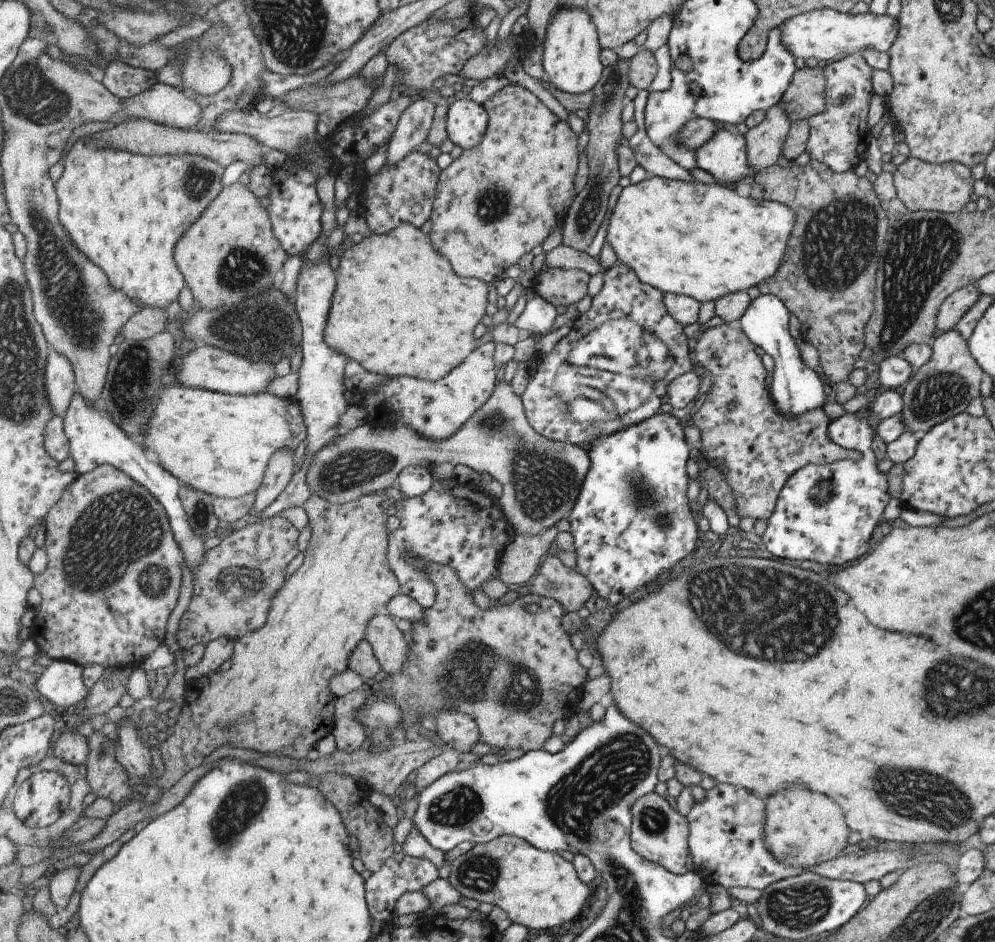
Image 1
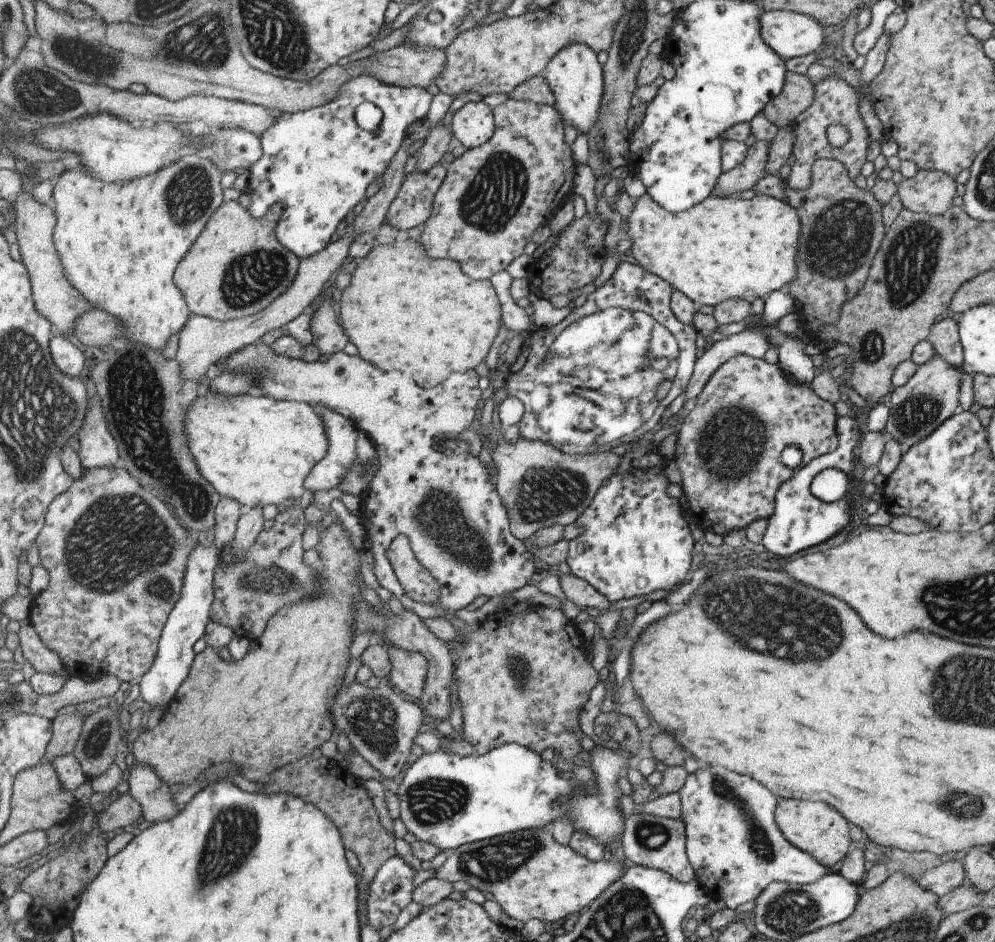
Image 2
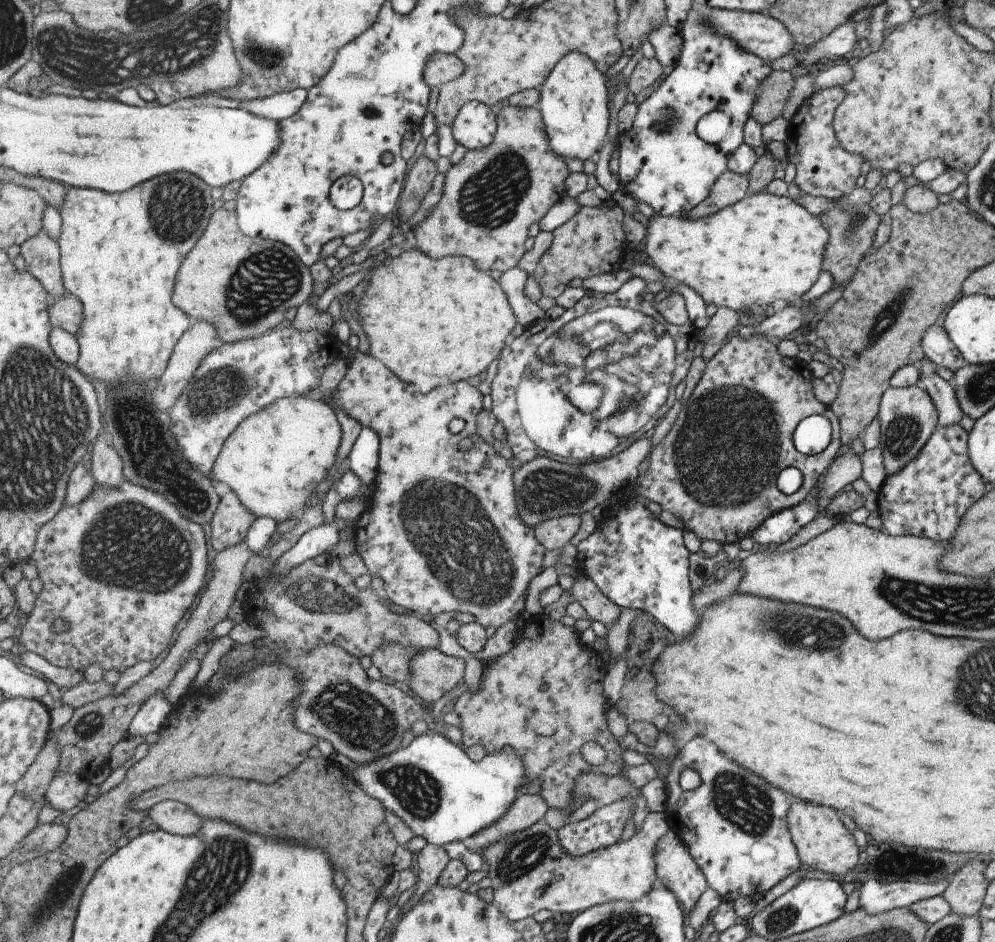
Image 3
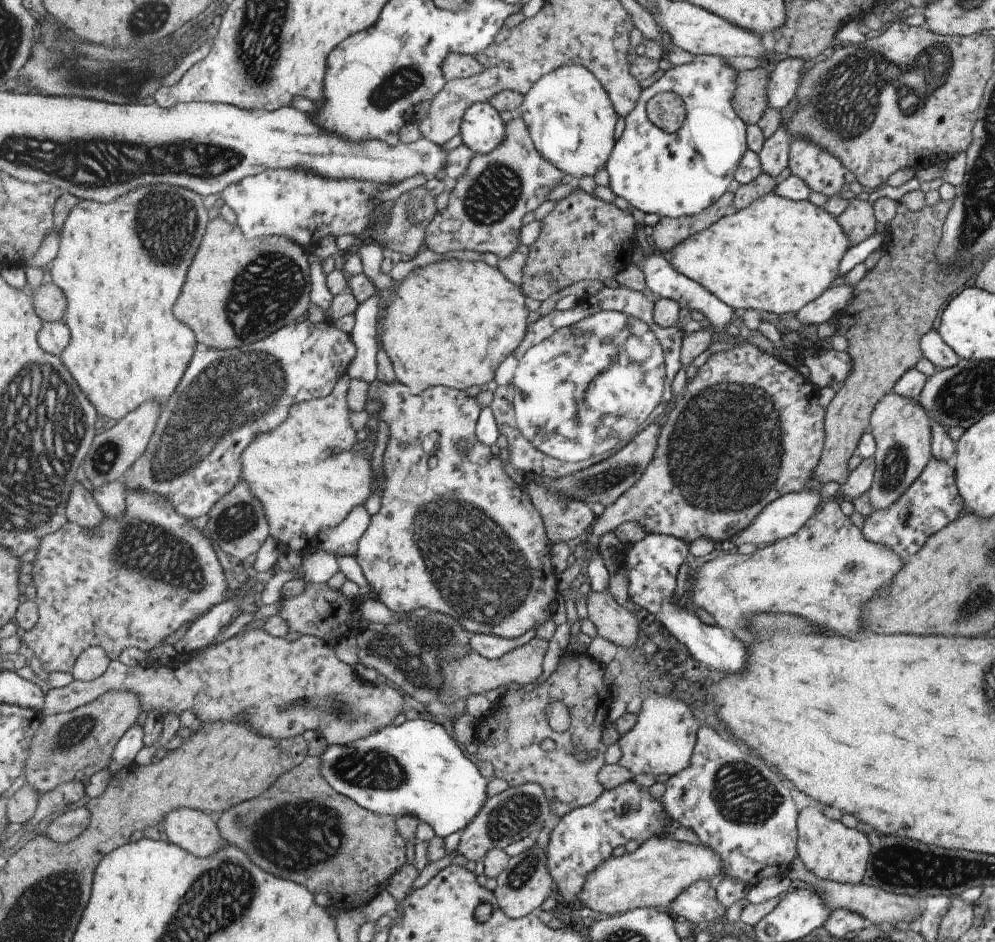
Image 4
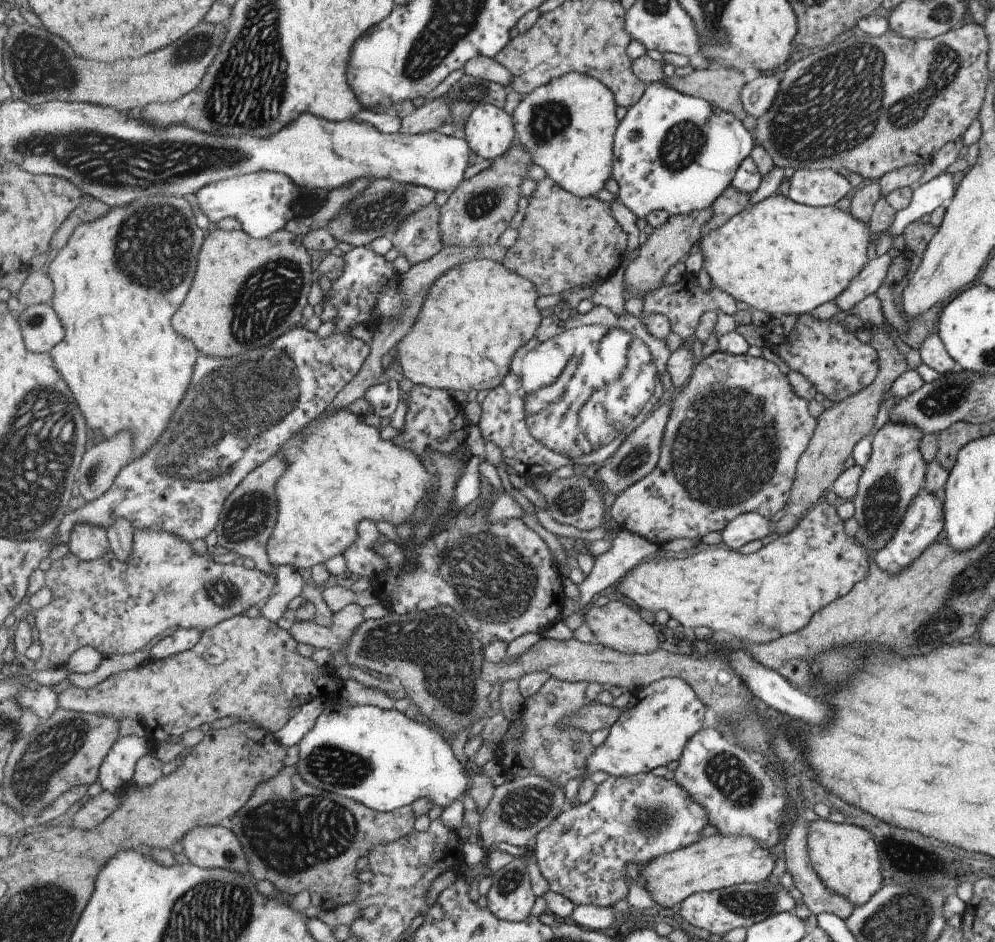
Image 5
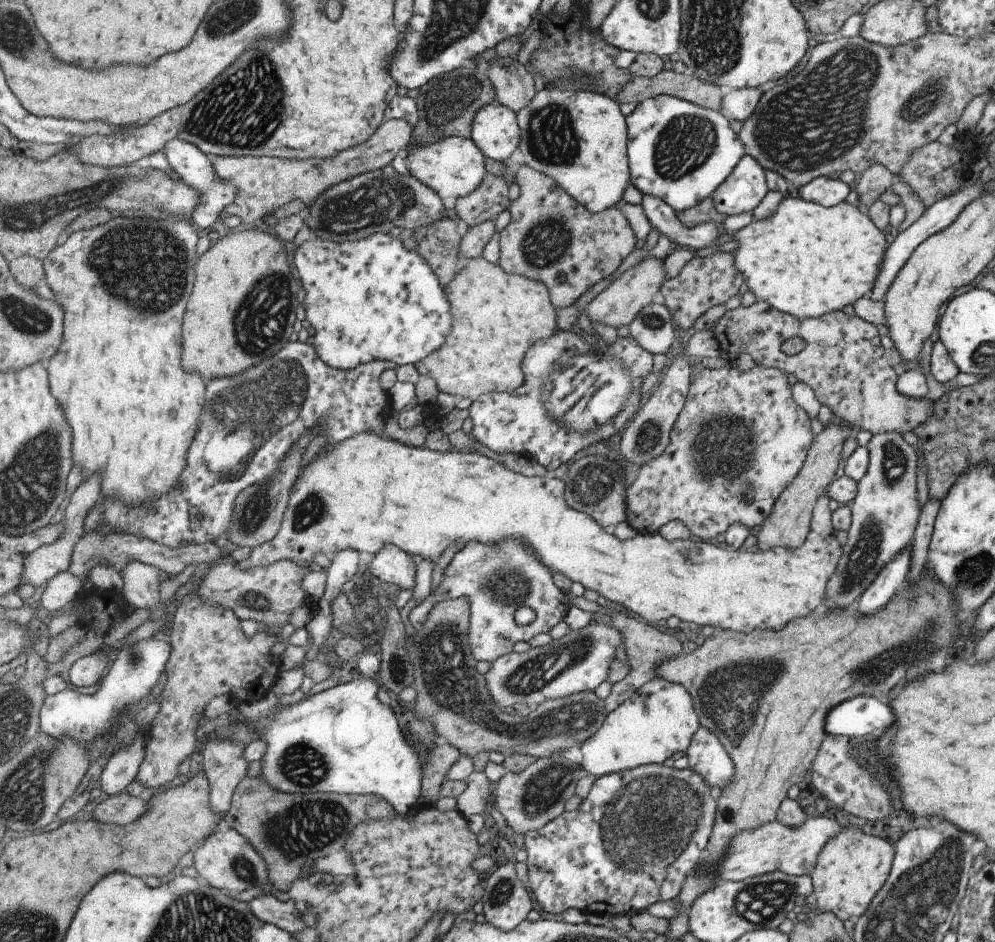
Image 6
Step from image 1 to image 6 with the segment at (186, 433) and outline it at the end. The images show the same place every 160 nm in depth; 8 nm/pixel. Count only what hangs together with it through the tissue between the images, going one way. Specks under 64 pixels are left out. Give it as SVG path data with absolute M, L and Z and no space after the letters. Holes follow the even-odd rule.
M371 431L360 432L351 439L345 439L343 443L337 443L336 447L329 449L322 456L322 459L315 460L315 458L313 458L313 460L304 467L300 474L300 479L297 479L292 486L290 503L279 534L277 534L272 541L267 541L265 544L254 548L251 551L249 558L241 565L247 565L249 567L266 567L277 561L289 559L299 565L313 566L312 560L317 554L324 554L328 557L332 557L339 551L355 549L359 552L365 550L369 552L369 554L375 555L383 547L389 547L391 543L397 545L405 552L413 554L416 558L437 560L437 558L443 554L443 551L447 546L449 546L451 542L457 542L457 540L463 540L463 542L479 540L479 542L483 542L483 544L491 545L499 542L507 543L505 538L521 538L521 540L529 542L529 544L537 550L537 554L539 554L538 557L553 572L562 573L571 581L580 582L583 586L594 590L599 595L609 600L613 600L613 602L623 604L623 606L632 610L635 615L641 616L645 621L661 622L661 620L665 621L669 616L676 616L681 621L683 628L689 622L693 622L693 624L698 625L699 628L709 625L715 626L723 631L750 633L753 631L779 631L791 619L806 617L811 614L811 612L816 611L825 596L826 582L835 572L839 557L841 556L841 547L835 537L836 530L833 528L832 522L830 521L830 510L827 507L827 500L829 498L825 493L817 498L816 503L812 508L807 536L798 547L795 547L794 549L771 547L764 551L760 551L757 547L729 550L729 548L723 548L723 546L709 544L706 540L693 538L683 539L682 541L666 541L665 538L658 533L648 535L639 533L630 540L621 541L617 536L605 532L600 522L597 521L596 518L593 518L591 514L579 512L577 509L571 510L572 506L567 506L565 498L567 498L566 482L554 478L553 475L546 477L528 477L512 471L505 465L497 464L479 453L438 452L429 450L429 448L425 446L410 446L403 442L399 442L399 440L389 439L386 436Z

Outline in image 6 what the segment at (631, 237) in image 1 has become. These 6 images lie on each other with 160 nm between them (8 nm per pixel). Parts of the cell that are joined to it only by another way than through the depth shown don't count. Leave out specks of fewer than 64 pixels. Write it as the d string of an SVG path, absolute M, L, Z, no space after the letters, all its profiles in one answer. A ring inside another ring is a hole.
M791 193L781 197L778 207L771 216L764 219L752 219L749 224L730 234L727 240L735 240L735 246L737 246L737 248L735 248L732 253L729 253L732 258L733 266L742 276L742 279L745 280L749 292L753 294L756 300L763 300L771 306L771 308L782 313L790 314L798 319L815 318L828 312L839 311L843 306L851 304L860 296L869 295L873 281L876 281L876 274L881 264L882 254L888 246L881 230L873 224L873 221L866 215L865 211L861 211L856 206L841 201L836 205L824 207L814 202L804 201Z

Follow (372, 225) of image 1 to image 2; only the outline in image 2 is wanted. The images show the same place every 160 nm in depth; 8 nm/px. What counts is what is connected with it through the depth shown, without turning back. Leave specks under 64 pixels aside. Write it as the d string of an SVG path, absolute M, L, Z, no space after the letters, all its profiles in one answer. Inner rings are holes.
M438 163L427 172L414 168L407 173L387 213L386 223L399 231L425 224L432 215L437 193L447 175L447 168Z

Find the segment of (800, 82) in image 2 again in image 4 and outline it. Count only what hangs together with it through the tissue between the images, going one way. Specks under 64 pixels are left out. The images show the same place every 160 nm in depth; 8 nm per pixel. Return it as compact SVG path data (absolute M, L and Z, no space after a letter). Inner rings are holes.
M762 68L739 71L736 74L732 107L746 125L755 125L767 110L768 74L769 69Z

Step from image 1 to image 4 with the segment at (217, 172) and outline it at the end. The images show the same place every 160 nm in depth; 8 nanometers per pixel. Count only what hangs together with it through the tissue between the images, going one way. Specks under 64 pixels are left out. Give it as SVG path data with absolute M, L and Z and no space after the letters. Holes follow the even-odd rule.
M158 184L147 185L136 188L128 192L129 196L121 196L121 200L113 200L112 203L102 203L91 199L80 199L68 214L61 230L61 243L56 258L49 264L49 270L53 282L63 289L68 298L68 309L64 316L64 321L69 325L72 332L72 339L69 348L62 352L61 358L65 366L73 372L89 400L97 406L99 414L108 423L115 423L127 416L130 412L139 408L143 403L149 402L151 398L157 398L157 402L166 406L172 394L180 386L181 379L184 378L185 371L188 370L189 363L192 362L193 355L196 354L195 344L198 340L193 329L175 318L174 307L184 290L187 272L192 267L193 259L199 250L208 229L209 209L203 204L203 197L194 190L178 187L175 185Z

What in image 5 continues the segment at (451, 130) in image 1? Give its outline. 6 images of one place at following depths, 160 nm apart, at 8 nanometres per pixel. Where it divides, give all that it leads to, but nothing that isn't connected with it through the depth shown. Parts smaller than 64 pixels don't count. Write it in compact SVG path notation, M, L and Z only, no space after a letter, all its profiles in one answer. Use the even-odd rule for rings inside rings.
M482 104L471 113L463 134L479 158L498 159L513 146L515 122L497 105Z

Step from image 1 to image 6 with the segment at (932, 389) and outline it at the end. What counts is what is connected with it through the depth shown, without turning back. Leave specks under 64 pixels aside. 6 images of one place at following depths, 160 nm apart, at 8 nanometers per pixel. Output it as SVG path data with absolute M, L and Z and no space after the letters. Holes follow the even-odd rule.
M900 434L872 435L865 448L868 465L865 474L856 482L856 493L849 502L850 525L847 541L841 547L835 572L826 582L825 596L816 611L853 607L860 594L869 586L885 563L911 544L920 507L915 491L915 465L917 456L912 446Z

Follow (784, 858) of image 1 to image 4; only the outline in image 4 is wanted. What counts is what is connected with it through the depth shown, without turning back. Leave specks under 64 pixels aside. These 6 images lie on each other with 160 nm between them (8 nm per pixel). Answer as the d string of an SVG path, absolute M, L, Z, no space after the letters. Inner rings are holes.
M803 808L796 818L796 858L812 875L824 881L857 885L866 869L869 842L841 822L825 818L815 808Z

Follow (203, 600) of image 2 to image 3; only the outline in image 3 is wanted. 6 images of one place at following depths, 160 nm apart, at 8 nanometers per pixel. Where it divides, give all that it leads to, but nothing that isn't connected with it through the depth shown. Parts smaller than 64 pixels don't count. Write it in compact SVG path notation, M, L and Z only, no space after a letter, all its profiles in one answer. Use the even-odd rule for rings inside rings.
M164 691L156 692L150 696L150 699L140 708L135 719L131 724L129 735L137 734L145 736L151 732L160 732L160 728L167 722L166 718L172 711L173 706L167 700L167 694Z

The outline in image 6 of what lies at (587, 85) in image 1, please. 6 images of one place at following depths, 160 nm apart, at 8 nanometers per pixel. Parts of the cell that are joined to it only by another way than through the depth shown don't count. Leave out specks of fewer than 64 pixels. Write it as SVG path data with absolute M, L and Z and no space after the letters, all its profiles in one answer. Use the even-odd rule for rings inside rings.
M545 85L526 107L516 113L522 130L519 150L527 165L555 179L591 212L607 211L621 202L625 188L632 184L632 170L628 159L628 122L619 102L599 91Z

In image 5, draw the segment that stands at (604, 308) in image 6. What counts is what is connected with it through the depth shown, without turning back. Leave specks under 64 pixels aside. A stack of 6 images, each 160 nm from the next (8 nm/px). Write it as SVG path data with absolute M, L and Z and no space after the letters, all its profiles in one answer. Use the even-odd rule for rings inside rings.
M710 207L692 213L691 215L669 215L666 223L658 226L653 232L644 238L641 248L639 248L640 255L631 265L626 268L625 288L630 290L629 297L632 301L635 298L645 300L647 296L651 296L655 291L661 287L661 282L665 278L665 272L671 268L676 262L683 260L691 251L690 248L696 246L702 235L704 224L712 217L712 210Z

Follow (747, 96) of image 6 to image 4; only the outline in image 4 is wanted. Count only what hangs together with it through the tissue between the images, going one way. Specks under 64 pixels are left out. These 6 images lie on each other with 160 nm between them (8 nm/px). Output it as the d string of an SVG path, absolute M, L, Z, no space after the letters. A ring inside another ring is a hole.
M788 57L768 67L768 107L782 109L794 97L805 70L803 64L805 60L802 58Z

